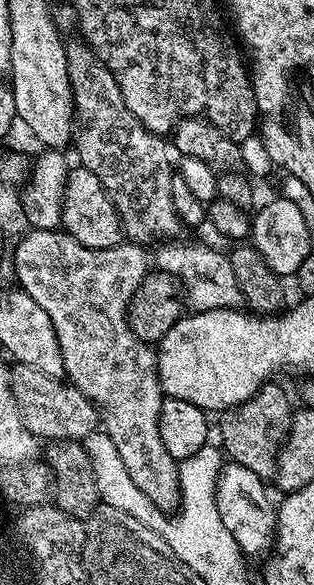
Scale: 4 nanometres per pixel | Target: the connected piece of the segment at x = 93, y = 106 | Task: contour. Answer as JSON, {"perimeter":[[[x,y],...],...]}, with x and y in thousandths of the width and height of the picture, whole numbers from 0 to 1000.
{"perimeter":[[[236,63],[207,74],[213,97],[213,132],[226,138],[232,161],[232,193],[239,198],[239,251],[255,284],[290,289],[303,303],[328,316],[347,333],[347,345],[366,350],[373,369],[385,374],[385,391],[401,410],[452,419],[510,417],[516,412],[551,412],[583,395],[583,383],[557,364],[557,350],[545,350],[545,309],[557,297],[557,279],[538,274],[541,253],[516,232],[475,224],[404,186],[404,173],[392,173],[392,159],[344,118],[325,111],[322,99],[283,82],[283,75],[255,63]]]}

